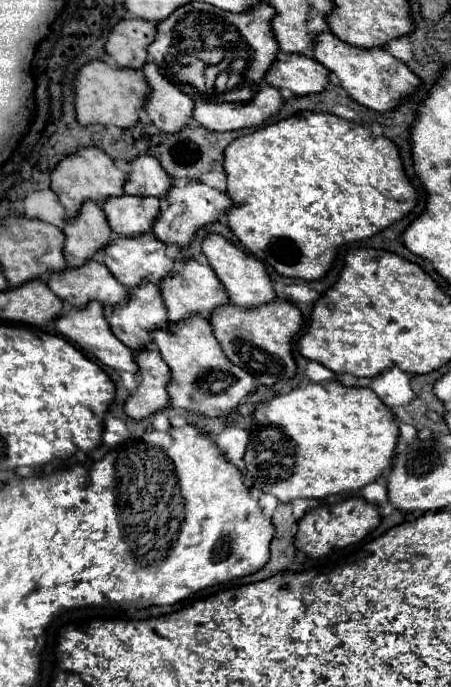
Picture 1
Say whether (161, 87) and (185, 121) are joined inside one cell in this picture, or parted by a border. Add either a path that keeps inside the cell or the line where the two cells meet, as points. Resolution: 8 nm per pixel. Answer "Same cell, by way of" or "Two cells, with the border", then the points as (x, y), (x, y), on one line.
Same cell, by way of (168, 106)

